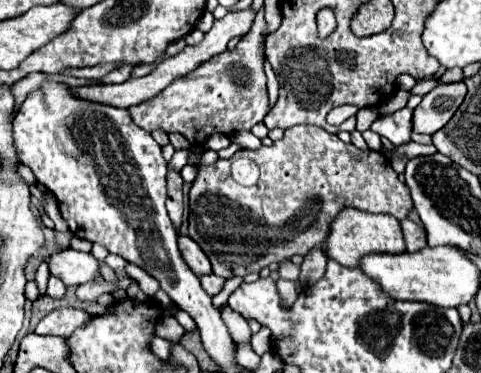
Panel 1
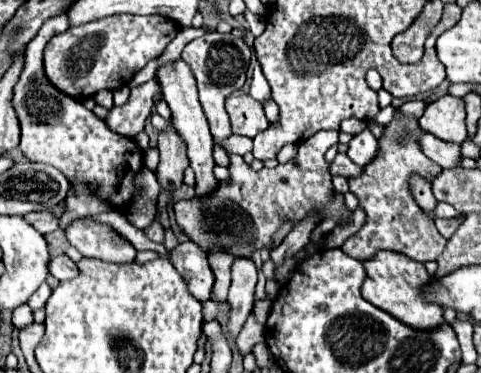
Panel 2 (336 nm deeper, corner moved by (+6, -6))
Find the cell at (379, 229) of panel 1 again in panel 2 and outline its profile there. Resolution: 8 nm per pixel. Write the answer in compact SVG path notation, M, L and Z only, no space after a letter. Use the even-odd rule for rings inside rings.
M380 251L374 259L364 261L364 267L368 277L362 285L362 297L366 301L382 307L382 311L390 311L390 315L414 329L432 331L434 327L446 323L442 317L442 307L438 307L436 303L426 303L426 299L422 299L422 287L426 287L426 283L432 283L432 277L422 263L412 261L402 253Z

